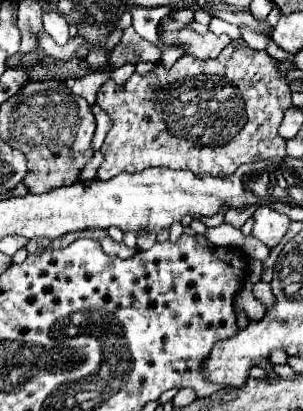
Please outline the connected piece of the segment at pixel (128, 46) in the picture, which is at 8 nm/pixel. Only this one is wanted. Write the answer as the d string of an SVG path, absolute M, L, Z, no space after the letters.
M125 27L121 31L119 43L109 53L109 63L111 63L111 71L115 71L125 63L135 63L135 65L141 61L155 63L159 61L159 57L161 57L161 51L153 43L141 39L133 27Z

